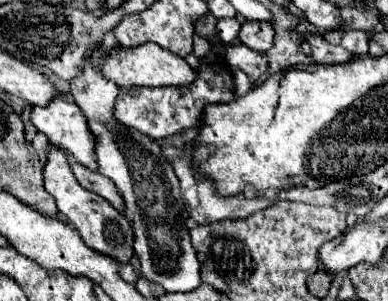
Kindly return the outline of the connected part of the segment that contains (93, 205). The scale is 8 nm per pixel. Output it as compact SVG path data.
M51 148L49 156L47 156L47 164L45 164L45 188L47 192L55 198L59 212L67 218L69 224L75 226L75 230L81 234L83 242L105 254L111 256L117 262L129 262L133 256L133 228L131 222L119 214L105 198L101 198L95 192L89 192L85 188L81 188L81 184L77 182L75 174L69 168L69 162L65 158L65 152L61 148Z

